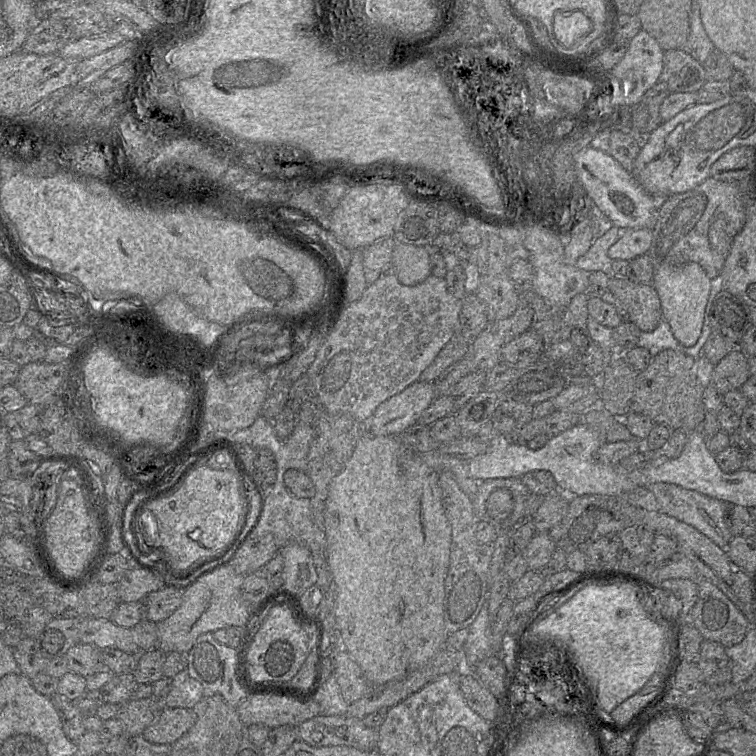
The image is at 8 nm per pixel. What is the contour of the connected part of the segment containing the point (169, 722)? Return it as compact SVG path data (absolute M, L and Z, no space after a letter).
M165 708L157 720L141 734L153 744L172 745L183 736L195 723L196 714L193 709Z

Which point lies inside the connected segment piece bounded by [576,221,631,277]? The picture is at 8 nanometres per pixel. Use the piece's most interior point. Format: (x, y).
(596, 258)

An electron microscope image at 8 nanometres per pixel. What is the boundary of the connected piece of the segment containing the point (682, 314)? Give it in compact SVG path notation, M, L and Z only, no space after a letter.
M695 262L662 264L654 271L652 286L660 299L663 319L669 323L674 337L685 347L695 345L703 330L711 289L711 279L705 270Z

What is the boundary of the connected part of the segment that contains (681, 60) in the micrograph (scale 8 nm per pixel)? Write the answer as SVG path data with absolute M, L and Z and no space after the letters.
M681 49L664 52L660 82L667 85L670 93L697 92L706 83L701 63Z

